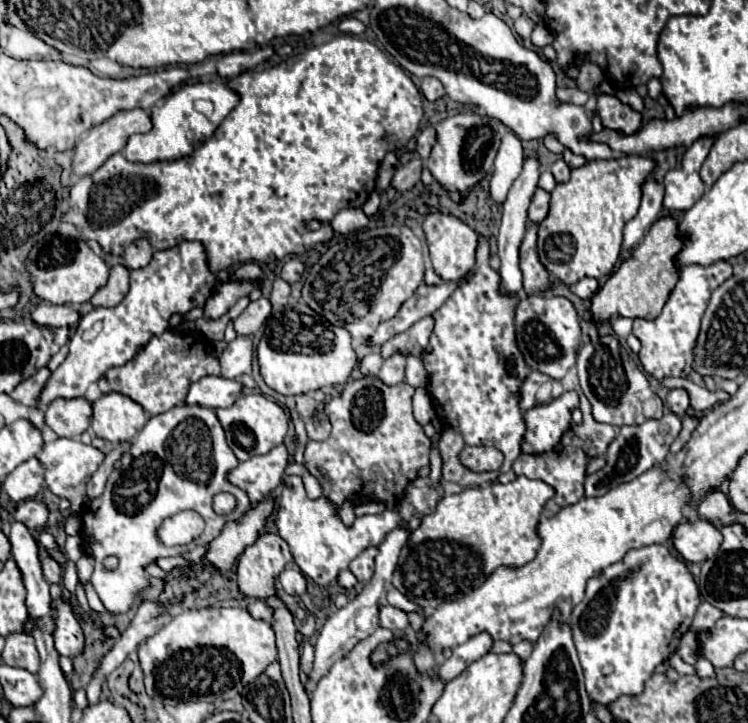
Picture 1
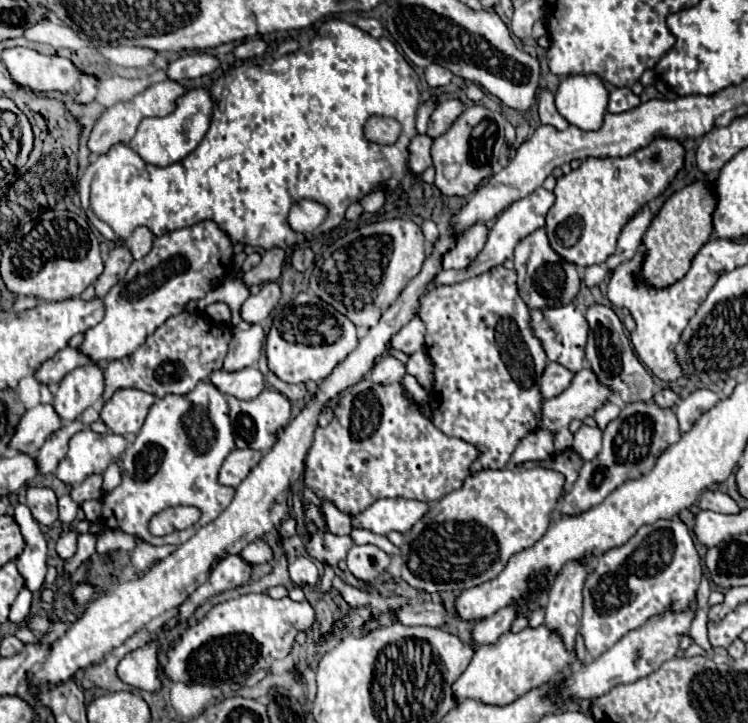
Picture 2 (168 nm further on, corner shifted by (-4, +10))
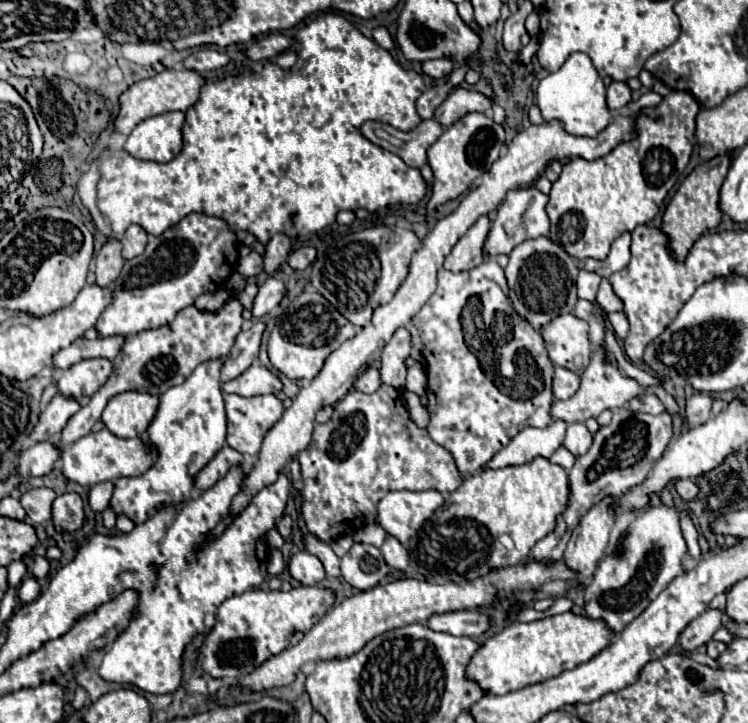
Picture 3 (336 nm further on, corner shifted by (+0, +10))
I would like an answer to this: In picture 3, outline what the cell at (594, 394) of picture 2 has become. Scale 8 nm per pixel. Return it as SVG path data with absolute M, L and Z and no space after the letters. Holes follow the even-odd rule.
M597 346L595 352L593 352L589 368L581 374L581 386L579 386L577 394L571 396L569 400L555 400L553 408L551 408L551 416L559 418L559 420L563 420L567 424L585 422L589 418L597 418L603 410L621 408L631 398L639 398L643 394L645 394L645 388L637 380L621 374L621 370L613 362L609 362L605 358L605 350L601 346Z

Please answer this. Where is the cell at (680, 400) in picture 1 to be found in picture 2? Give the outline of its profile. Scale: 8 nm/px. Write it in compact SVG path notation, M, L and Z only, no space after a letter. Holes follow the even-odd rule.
M665 388L665 390L657 392L657 396L655 396L655 402L659 406L669 406L669 408L673 408L677 404L677 400L679 400L679 396L671 388Z

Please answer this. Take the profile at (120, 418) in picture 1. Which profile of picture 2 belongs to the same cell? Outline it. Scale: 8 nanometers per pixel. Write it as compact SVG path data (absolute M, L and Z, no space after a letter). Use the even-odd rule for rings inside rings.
M125 388L117 390L101 408L101 420L115 434L137 434L145 422L145 416L155 402L153 394Z

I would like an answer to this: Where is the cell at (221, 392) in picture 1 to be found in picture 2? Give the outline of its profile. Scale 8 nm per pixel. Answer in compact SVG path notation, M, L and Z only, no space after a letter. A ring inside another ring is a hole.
M243 368L243 370L237 370L237 372L217 370L209 376L209 382L221 394L235 396L237 400L251 400L265 388L263 376L257 368Z

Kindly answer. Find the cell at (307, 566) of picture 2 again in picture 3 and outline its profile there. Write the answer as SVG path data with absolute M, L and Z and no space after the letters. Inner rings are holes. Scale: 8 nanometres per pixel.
M297 552L291 556L289 574L305 586L315 586L315 584L321 584L325 580L323 564L319 562L317 556L313 556L309 552Z

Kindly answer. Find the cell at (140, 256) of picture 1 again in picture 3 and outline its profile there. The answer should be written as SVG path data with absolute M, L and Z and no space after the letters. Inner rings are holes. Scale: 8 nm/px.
M131 224L123 236L123 258L125 260L131 260L135 256L139 256L143 250L145 250L145 244L147 244L147 232L137 226L137 224Z

